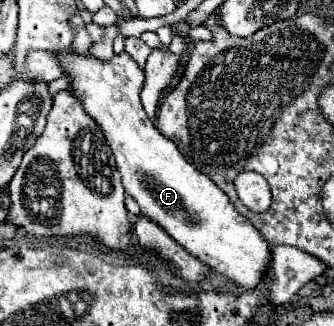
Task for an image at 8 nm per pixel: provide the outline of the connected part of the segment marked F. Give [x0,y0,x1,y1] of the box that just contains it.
[60,53,270,289]

